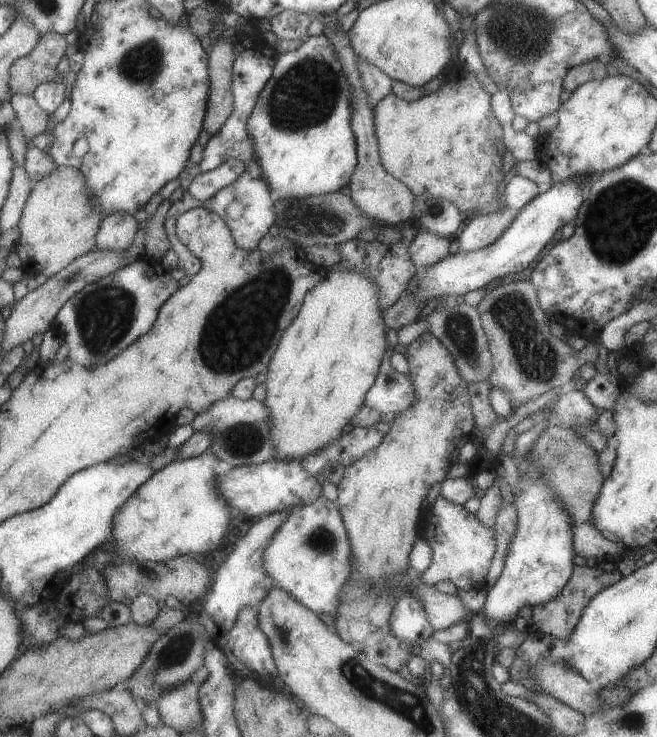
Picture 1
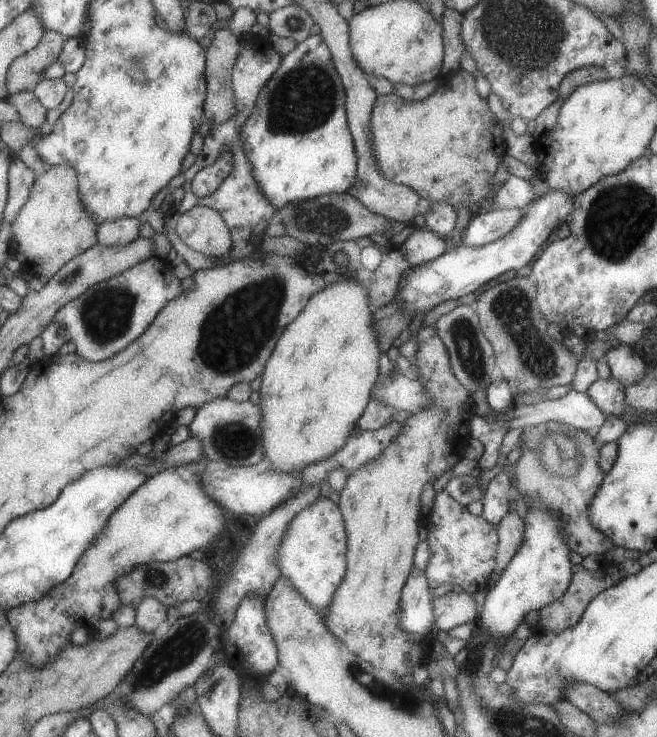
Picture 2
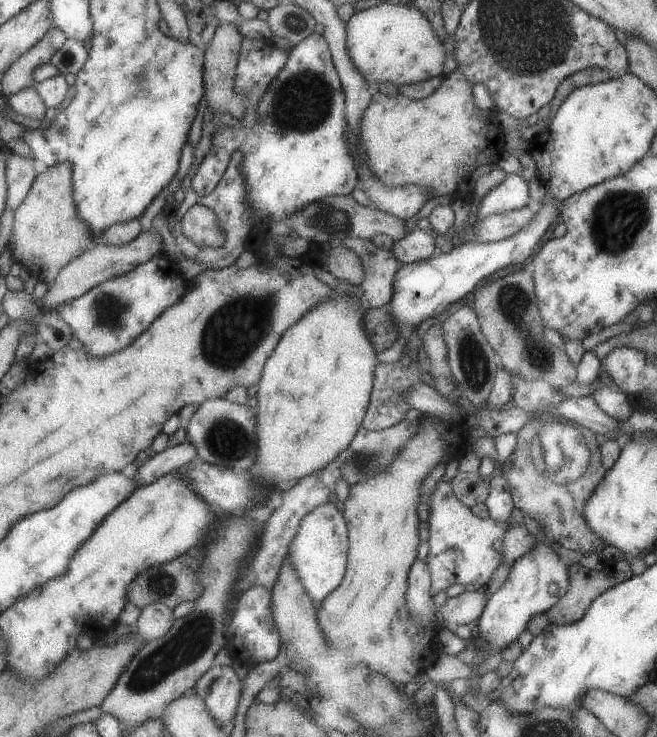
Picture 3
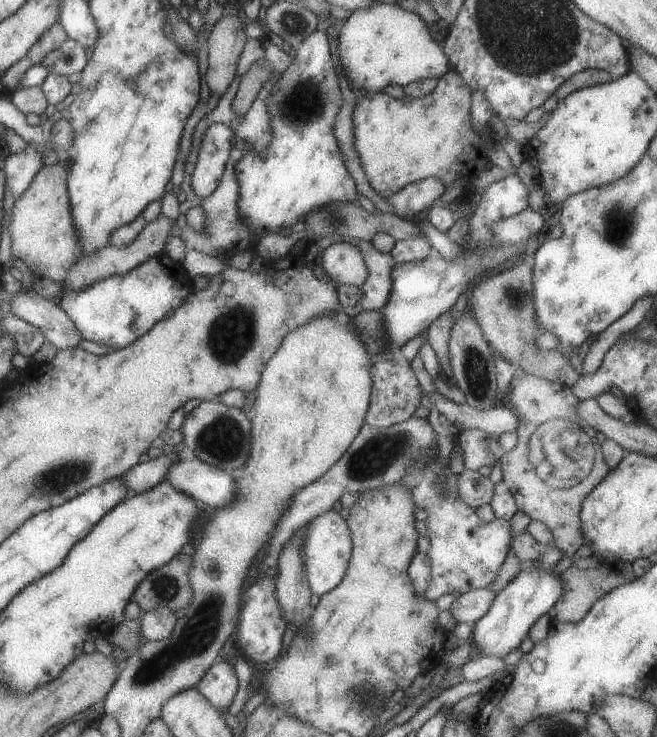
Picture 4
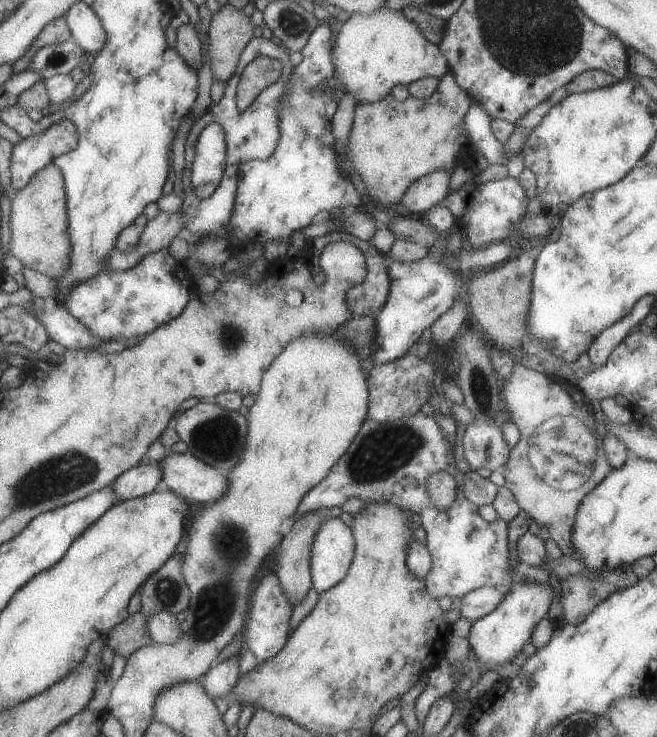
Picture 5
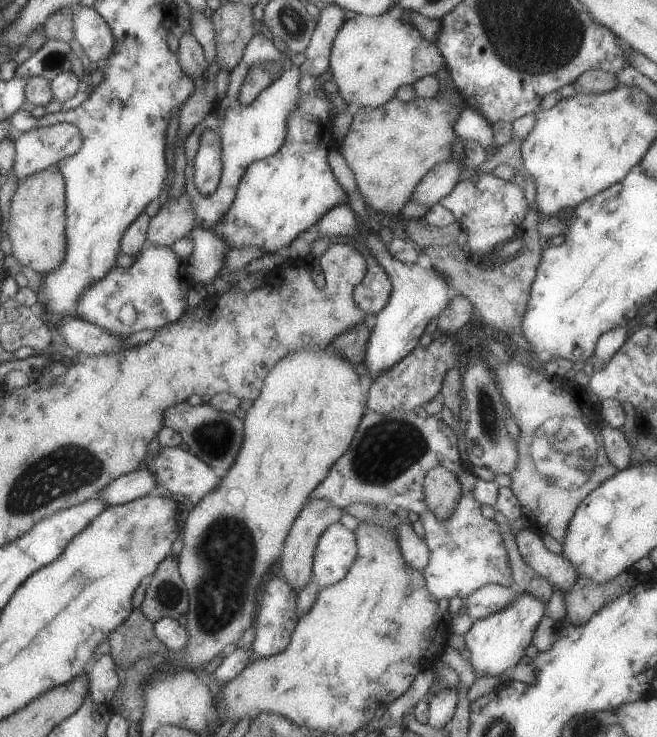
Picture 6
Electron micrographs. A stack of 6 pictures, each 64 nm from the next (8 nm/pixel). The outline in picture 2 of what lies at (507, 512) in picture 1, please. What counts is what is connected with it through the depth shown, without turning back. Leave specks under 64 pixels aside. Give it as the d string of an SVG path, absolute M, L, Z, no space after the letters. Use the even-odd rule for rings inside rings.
M509 512L498 524L499 545L495 572L503 572L525 539L525 522L518 513Z

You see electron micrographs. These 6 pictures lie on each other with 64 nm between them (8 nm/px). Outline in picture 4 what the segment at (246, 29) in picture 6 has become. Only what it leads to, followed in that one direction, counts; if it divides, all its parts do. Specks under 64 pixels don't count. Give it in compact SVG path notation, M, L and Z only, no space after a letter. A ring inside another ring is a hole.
M228 6L224 11L223 17L214 24L211 32L209 32L207 40L209 46L209 67L204 80L206 80L209 90L216 93L219 98L225 95L232 79L236 76L238 59L248 42L246 33L243 31L244 29L245 24L243 20L240 20L238 15L230 14Z

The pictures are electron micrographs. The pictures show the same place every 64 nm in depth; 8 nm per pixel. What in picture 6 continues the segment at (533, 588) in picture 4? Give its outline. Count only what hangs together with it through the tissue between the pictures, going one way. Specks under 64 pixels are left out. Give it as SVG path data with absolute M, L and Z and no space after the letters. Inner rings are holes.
M520 591L520 596L504 610L495 612L485 619L473 621L470 630L464 635L465 646L470 650L469 661L478 678L492 676L498 678L509 668L514 668L520 658L526 655L526 648L532 639L539 620L543 619L546 609L544 604L529 593Z

